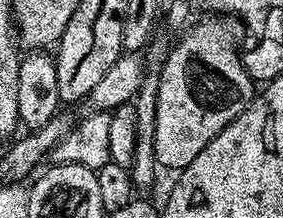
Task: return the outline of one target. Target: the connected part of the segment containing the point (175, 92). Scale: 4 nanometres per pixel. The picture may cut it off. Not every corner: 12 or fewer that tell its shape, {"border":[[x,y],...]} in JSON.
{"border":[[225,17],[161,63],[155,157],[191,165],[254,97]]}

